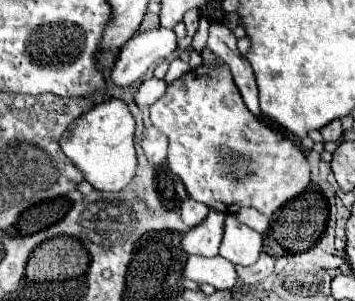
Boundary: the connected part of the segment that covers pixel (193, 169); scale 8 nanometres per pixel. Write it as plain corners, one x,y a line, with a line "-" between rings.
202,64
178,80
170,82
166,94
150,106
152,124
170,140
166,167
180,176
188,196
218,212
238,212
242,206
252,206
266,216
272,216
280,206
300,196
310,184
310,166
304,152
282,134
260,122
244,104
228,66

